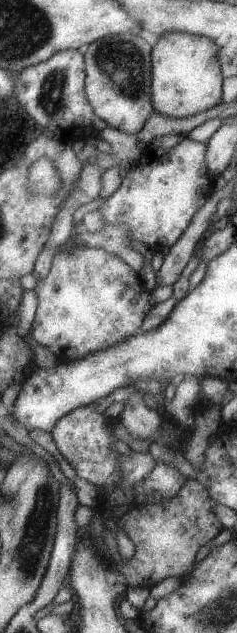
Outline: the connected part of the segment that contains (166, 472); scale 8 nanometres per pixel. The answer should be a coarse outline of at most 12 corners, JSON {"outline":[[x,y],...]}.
{"outline":[[157,461],[140,493],[171,499],[185,479],[173,466]]}

